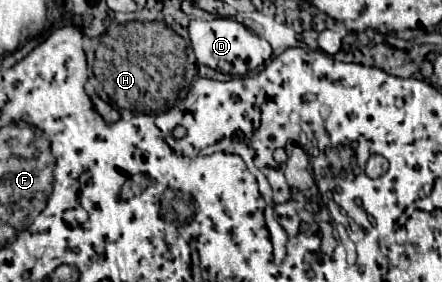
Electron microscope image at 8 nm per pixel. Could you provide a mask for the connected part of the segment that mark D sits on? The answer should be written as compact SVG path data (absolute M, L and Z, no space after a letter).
M232 18L192 20L188 26L188 32L192 34L192 50L194 50L196 60L222 74L244 76L250 70L262 66L272 56L272 48L266 38L254 34L250 28L246 28L244 24L240 24Z

